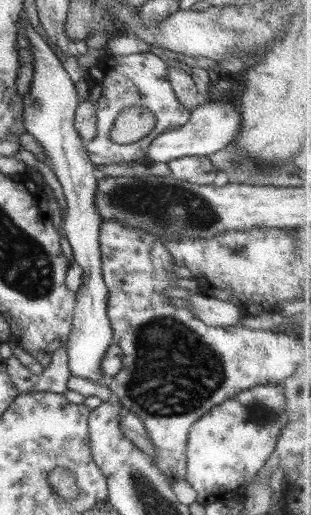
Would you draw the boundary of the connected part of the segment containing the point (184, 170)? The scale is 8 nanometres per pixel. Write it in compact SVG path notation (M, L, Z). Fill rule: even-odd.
M185 156L168 162L172 175L196 185L211 185L215 180L216 166L209 157Z

